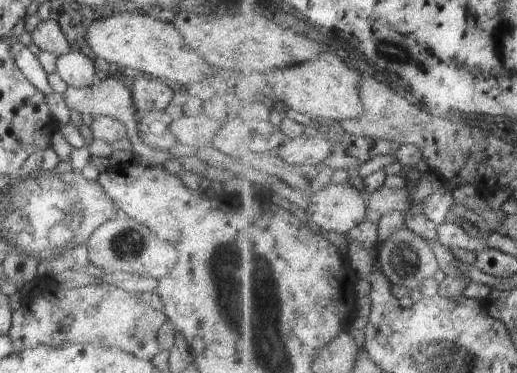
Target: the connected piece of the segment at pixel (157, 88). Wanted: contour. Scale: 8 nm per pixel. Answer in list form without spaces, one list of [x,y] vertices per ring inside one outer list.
[[[136,75],[132,83],[131,97],[139,114],[146,112],[164,112],[172,103],[173,93],[170,87],[151,77]]]

